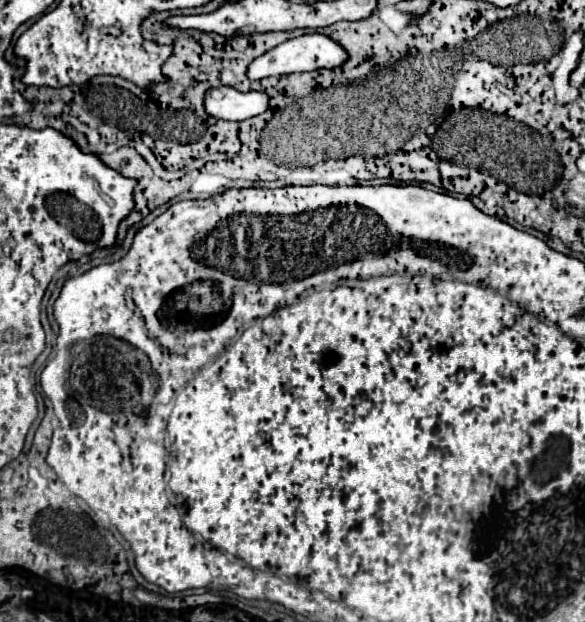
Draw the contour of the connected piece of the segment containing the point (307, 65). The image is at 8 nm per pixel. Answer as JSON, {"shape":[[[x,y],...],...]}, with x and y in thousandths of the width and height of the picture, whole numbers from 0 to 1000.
{"shape":[[[535,51],[535,55],[518,55],[511,61],[497,61],[484,71],[477,71],[477,77],[467,77],[463,84],[453,84],[450,90],[443,90],[439,96],[429,100],[422,122],[429,129],[446,129],[456,122],[484,122],[484,119],[501,119],[501,116],[535,116],[535,113],[549,113],[549,109],[576,109],[586,100],[593,100],[597,87],[593,80],[573,68],[569,61]]]}

